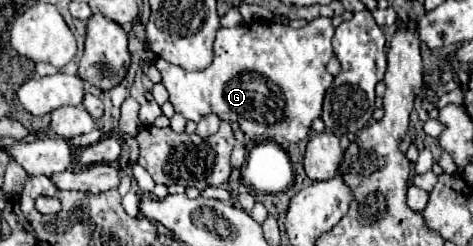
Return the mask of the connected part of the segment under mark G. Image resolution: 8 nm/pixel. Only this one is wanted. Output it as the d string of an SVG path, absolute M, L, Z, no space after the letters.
M315 18L303 28L291 28L277 22L253 22L239 24L233 28L219 28L215 38L215 56L209 68L199 72L187 72L179 66L173 66L159 58L155 66L163 76L163 86L169 92L169 100L177 112L187 120L199 122L209 114L217 114L221 120L237 122L239 128L253 140L275 140L277 144L299 142L311 132L311 122L321 116L321 104L327 88L333 82L333 76L327 74L325 66L333 56L331 38L335 26L331 18Z

